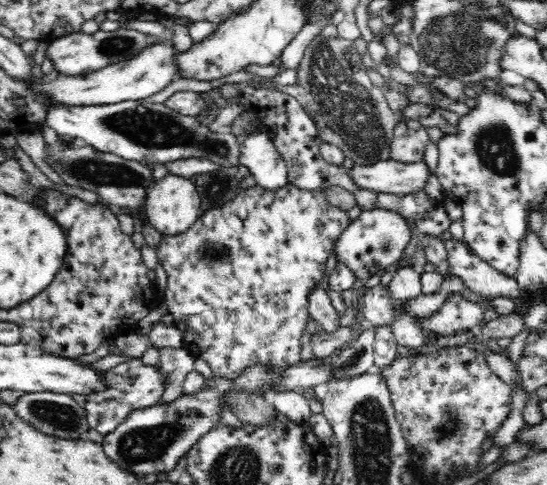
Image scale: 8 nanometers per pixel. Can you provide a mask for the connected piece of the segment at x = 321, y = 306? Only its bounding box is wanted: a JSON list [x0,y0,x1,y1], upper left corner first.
[308,286,340,333]

